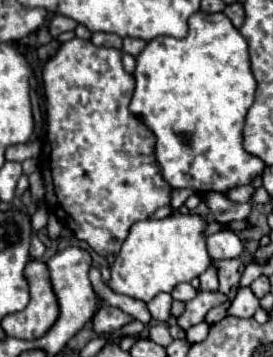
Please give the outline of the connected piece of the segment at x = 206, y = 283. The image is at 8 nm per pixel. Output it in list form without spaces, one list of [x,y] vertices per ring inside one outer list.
[[[207,268],[207,270],[199,276],[199,282],[201,282],[201,290],[205,290],[205,292],[215,292],[215,290],[217,290],[217,272],[215,272],[215,268]]]

